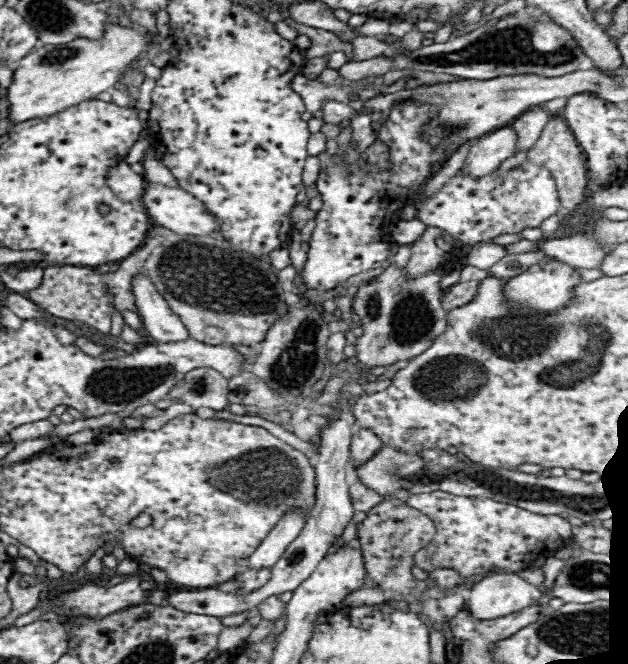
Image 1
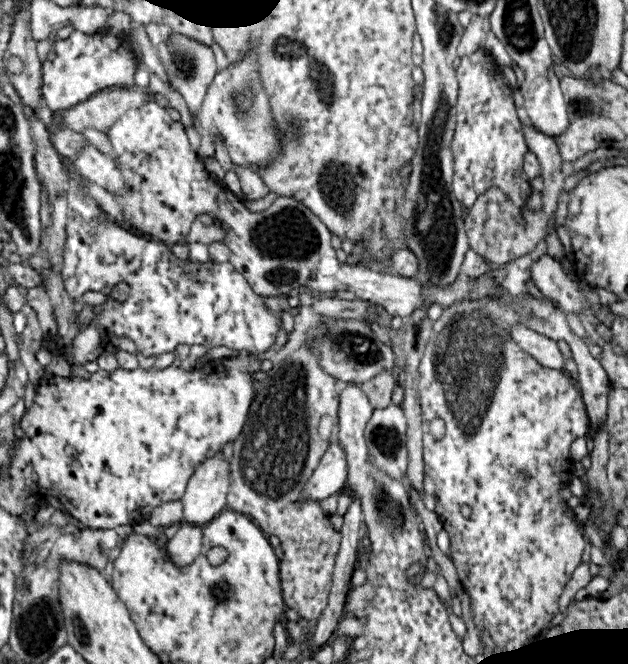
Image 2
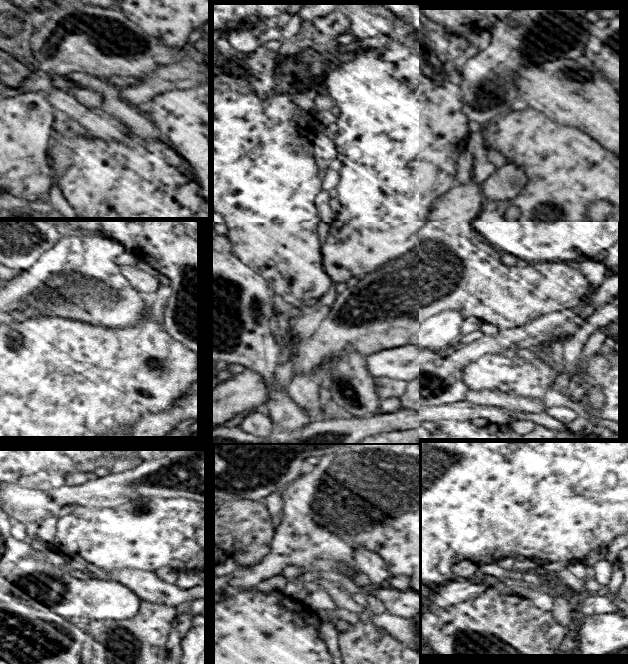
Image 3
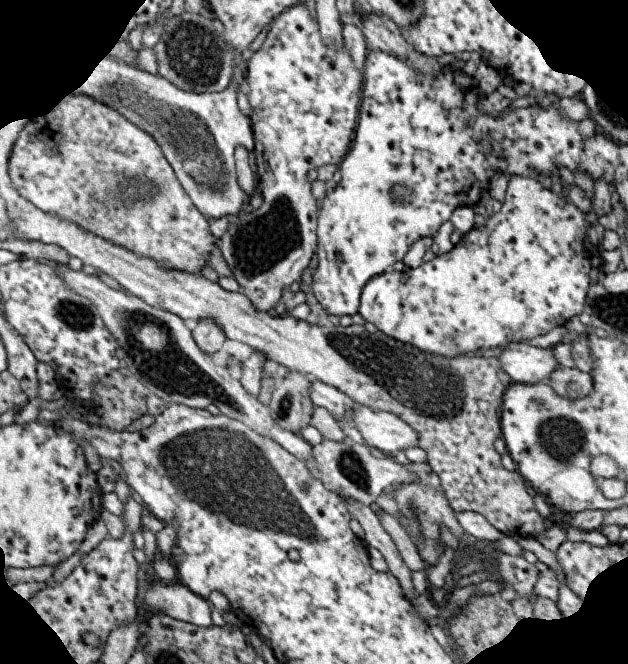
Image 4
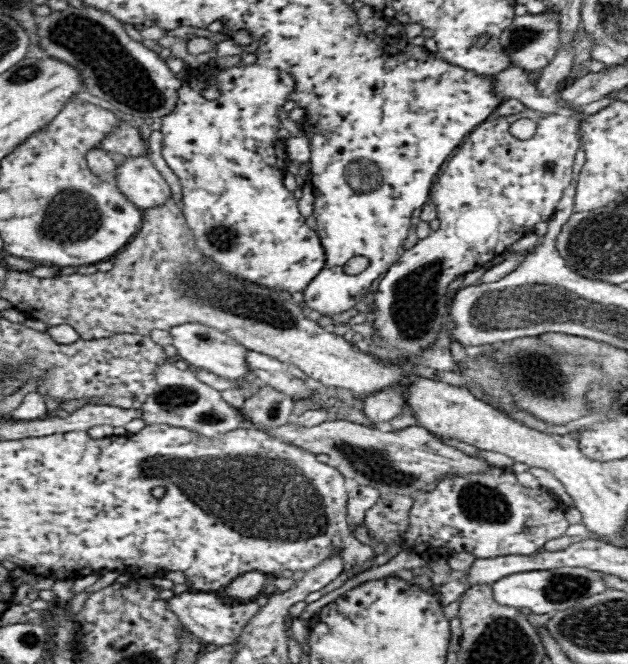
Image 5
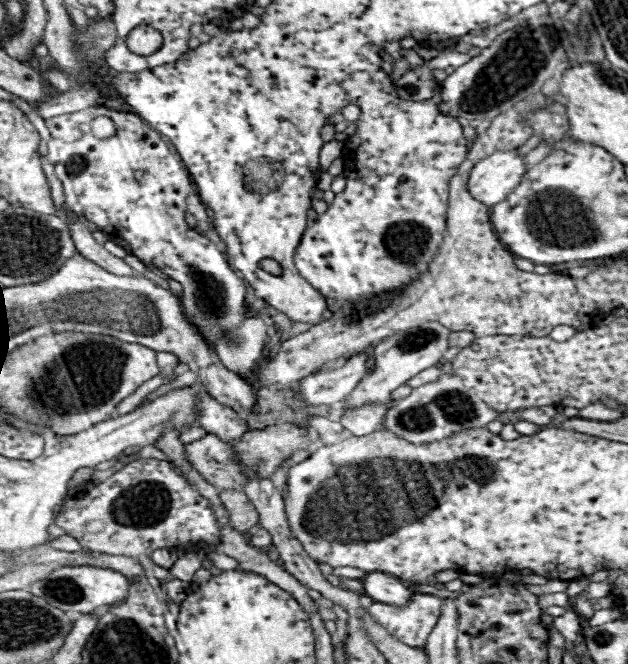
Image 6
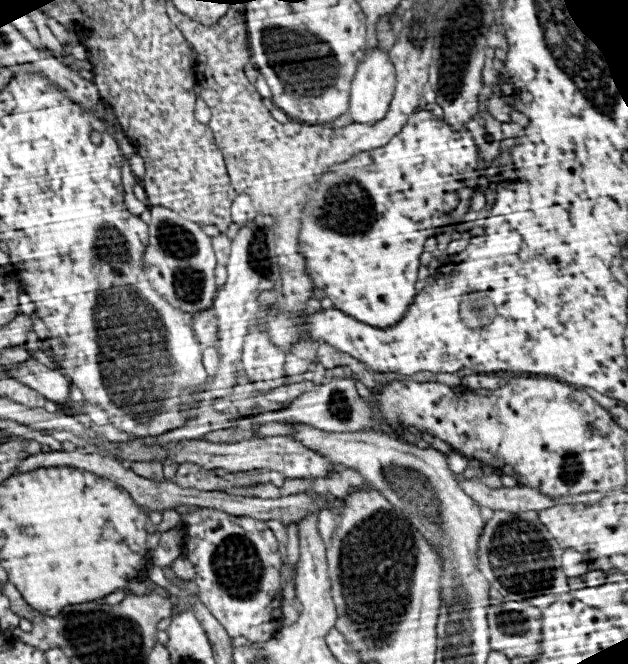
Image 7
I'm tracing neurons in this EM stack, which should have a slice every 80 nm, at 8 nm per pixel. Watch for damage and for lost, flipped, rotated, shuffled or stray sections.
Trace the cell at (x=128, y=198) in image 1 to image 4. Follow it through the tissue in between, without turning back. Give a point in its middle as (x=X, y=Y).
(x=568, y=383)

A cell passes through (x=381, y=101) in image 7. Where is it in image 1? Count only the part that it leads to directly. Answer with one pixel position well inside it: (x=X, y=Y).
(x=173, y=208)

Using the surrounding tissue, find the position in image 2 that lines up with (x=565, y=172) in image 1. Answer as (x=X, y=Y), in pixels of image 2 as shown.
(x=120, y=104)

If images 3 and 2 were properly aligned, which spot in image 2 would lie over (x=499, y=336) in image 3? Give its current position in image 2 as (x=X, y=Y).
(x=348, y=524)

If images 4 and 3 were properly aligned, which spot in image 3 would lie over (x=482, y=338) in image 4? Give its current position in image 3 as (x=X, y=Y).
(x=419, y=218)

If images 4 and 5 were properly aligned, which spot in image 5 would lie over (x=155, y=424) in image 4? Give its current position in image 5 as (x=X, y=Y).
(x=347, y=513)

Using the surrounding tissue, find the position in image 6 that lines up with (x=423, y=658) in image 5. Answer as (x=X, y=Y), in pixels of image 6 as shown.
(x=204, y=658)

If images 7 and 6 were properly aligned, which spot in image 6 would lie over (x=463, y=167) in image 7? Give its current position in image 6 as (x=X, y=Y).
(x=394, y=124)

